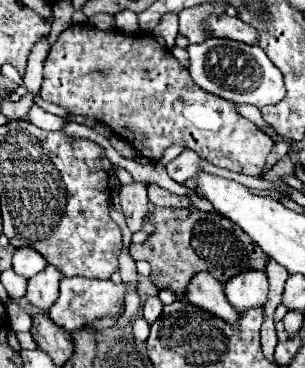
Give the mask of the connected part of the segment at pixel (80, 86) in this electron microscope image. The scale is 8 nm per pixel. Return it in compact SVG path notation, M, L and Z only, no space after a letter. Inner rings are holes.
M91 25L67 27L45 59L41 99L63 107L71 115L83 115L103 121L113 129L115 135L125 139L129 145L135 147L139 155L151 161L157 161L167 147L181 143L197 151L215 167L245 175L261 175L275 145L271 137L265 135L255 123L239 115L235 103L199 89L191 81L187 69L173 57L173 53L163 49L151 35L131 37L127 33L121 33L119 29L99 31Z

